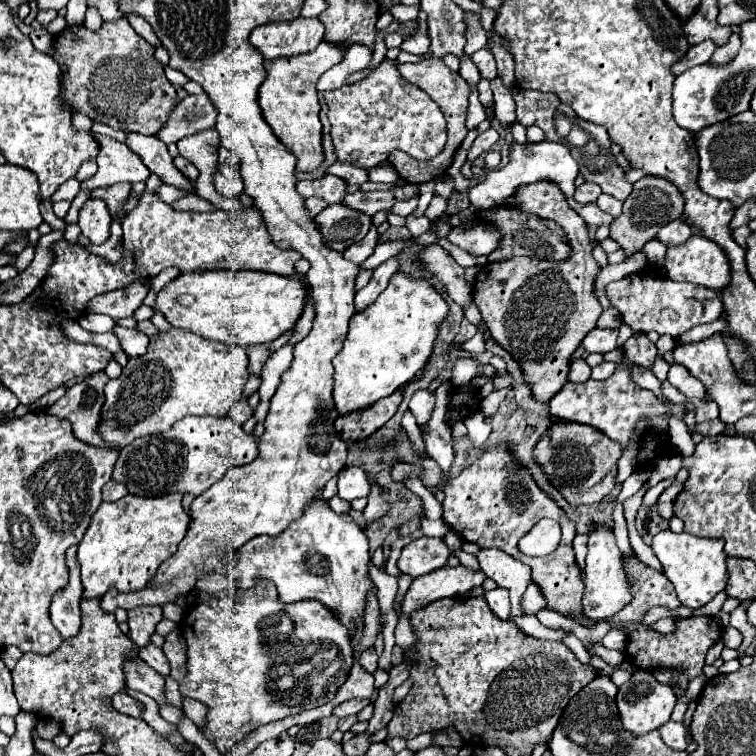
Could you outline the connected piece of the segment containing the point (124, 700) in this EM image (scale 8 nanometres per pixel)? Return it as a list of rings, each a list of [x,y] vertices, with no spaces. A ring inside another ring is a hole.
[[[118,692],[116,696],[112,696],[110,704],[114,706],[114,710],[128,714],[128,716],[140,716],[140,712],[142,712],[142,708],[138,708],[138,702],[124,692]]]

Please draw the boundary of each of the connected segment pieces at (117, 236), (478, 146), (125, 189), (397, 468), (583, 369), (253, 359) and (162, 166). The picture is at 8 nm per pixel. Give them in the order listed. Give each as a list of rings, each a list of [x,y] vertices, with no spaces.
[[[112,219],[110,232],[112,235],[104,244],[99,246],[90,244],[86,246],[86,249],[110,262],[117,262],[122,257],[124,250],[123,232],[118,219]]]
[[[488,128],[486,132],[478,134],[478,138],[472,142],[472,146],[470,146],[470,150],[468,150],[468,162],[474,162],[480,154],[488,152],[490,146],[492,146],[496,140],[498,140],[498,132],[496,132],[494,128]]]
[[[118,182],[118,184],[106,186],[106,188],[96,188],[92,192],[92,198],[106,200],[106,204],[110,208],[110,214],[118,214],[120,212],[120,206],[122,206],[122,200],[126,200],[126,196],[130,194],[130,190],[132,190],[132,184]]]
[[[396,462],[394,466],[392,466],[392,478],[396,480],[396,482],[402,482],[408,474],[414,474],[414,476],[420,476],[420,468],[416,468],[416,466],[412,466],[412,464],[408,464],[408,462]]]
[[[574,358],[574,360],[572,360],[568,380],[574,382],[574,384],[582,384],[582,382],[590,380],[590,366],[586,364],[584,358]]]
[[[250,346],[248,350],[250,350],[250,372],[260,374],[260,368],[266,362],[266,358],[270,356],[270,352],[266,346]]]
[[[126,132],[128,136],[128,148],[140,156],[140,160],[146,164],[146,168],[156,174],[164,184],[174,186],[178,190],[184,190],[186,194],[196,194],[194,184],[172,164],[172,156],[168,154],[168,148],[164,142],[156,140],[156,136],[138,136],[134,132]]]

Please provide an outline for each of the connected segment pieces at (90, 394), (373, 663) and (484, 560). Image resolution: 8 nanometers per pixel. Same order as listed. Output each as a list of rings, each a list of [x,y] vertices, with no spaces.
[[[96,372],[90,380],[68,388],[60,400],[44,408],[42,412],[70,420],[72,432],[80,442],[96,448],[110,448],[110,444],[106,444],[106,440],[102,440],[102,436],[98,434],[106,382],[106,374]]]
[[[368,648],[362,656],[360,656],[360,666],[368,672],[368,674],[374,674],[378,670],[378,654],[374,648]]]
[[[482,548],[476,554],[476,560],[488,578],[510,592],[512,616],[524,616],[524,612],[520,612],[520,596],[532,580],[530,566],[514,560],[512,556],[506,556],[502,550],[496,548]]]

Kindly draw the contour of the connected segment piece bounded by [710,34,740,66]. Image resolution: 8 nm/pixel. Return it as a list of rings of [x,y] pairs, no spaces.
[[[732,34],[728,44],[724,44],[722,48],[716,48],[716,52],[710,58],[710,64],[724,66],[724,64],[728,64],[738,54],[738,50],[740,50],[740,38],[738,38],[738,34]]]

